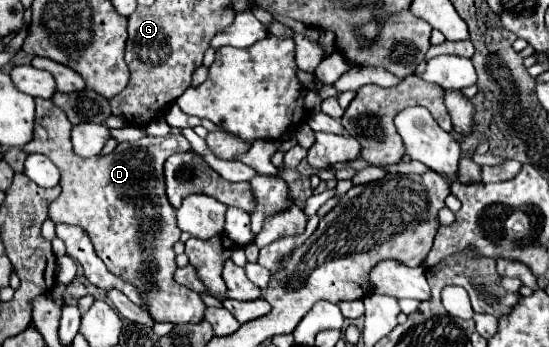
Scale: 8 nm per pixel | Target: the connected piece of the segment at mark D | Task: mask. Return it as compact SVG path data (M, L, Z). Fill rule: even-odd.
M36 98L36 128L34 128L34 138L22 148L26 154L38 152L48 156L60 170L60 186L62 194L50 204L50 220L60 224L72 224L80 226L88 232L96 254L100 260L108 266L108 270L122 278L124 282L134 284L140 290L140 296L144 300L146 312L156 322L172 322L172 324L182 324L182 322L200 322L202 320L202 310L206 308L204 302L200 300L198 292L178 284L174 280L174 270L176 270L176 254L174 254L174 244L180 240L182 230L176 224L176 210L170 206L168 196L166 196L166 184L164 184L164 162L170 154L190 150L188 140L182 134L168 134L164 138L154 138L154 136L144 136L138 142L120 142L112 154L100 154L94 158L78 158L72 150L70 144L70 130L72 124L68 122L66 114L52 104L52 100L46 98Z

